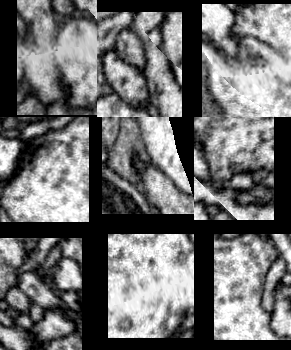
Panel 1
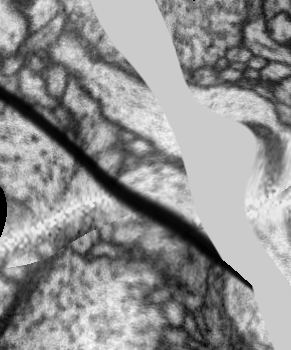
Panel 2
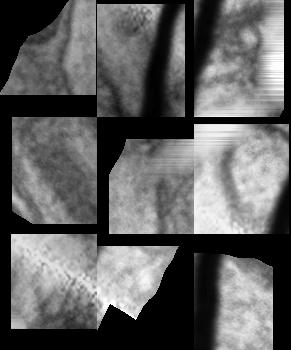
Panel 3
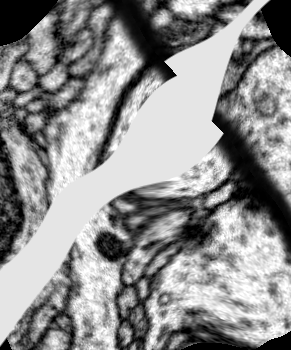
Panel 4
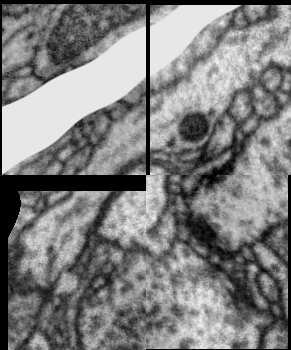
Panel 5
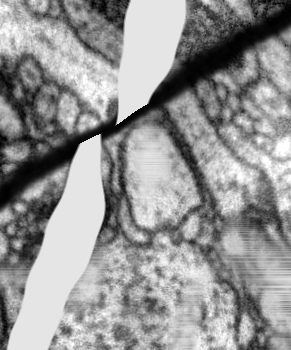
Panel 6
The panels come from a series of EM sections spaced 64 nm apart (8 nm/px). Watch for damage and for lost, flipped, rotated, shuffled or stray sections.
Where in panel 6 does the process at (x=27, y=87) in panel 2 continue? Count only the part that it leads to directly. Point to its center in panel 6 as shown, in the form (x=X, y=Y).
(x=28, y=74)

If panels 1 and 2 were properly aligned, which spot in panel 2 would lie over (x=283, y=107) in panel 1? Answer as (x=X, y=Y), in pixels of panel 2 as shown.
(x=262, y=232)

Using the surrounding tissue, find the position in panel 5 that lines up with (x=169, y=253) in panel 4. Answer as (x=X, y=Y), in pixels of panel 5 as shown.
(x=227, y=155)

